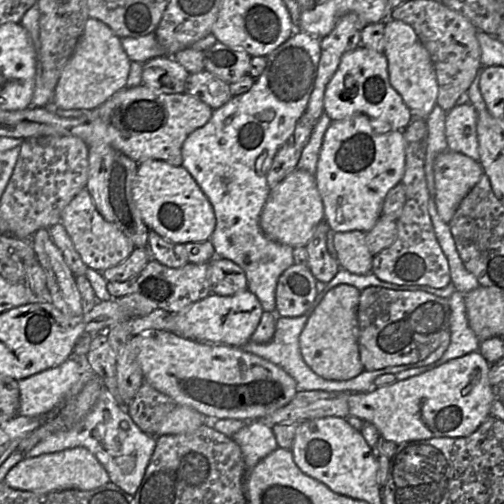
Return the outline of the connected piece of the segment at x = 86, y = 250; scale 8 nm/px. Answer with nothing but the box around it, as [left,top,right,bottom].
[61,188,135,272]

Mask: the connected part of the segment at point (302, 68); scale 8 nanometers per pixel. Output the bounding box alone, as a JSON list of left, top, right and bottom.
[181,31,321,312]

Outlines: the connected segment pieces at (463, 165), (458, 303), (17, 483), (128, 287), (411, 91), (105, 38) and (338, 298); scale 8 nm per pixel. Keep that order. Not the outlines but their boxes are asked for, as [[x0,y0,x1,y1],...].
[[433,150,483,223],[395,291,480,380],[4,447,110,492],[107,259,212,312],[383,19,438,119],[53,18,130,110],[299,285,364,380]]

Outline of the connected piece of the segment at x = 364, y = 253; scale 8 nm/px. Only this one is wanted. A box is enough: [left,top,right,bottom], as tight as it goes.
[333,231,372,275]

